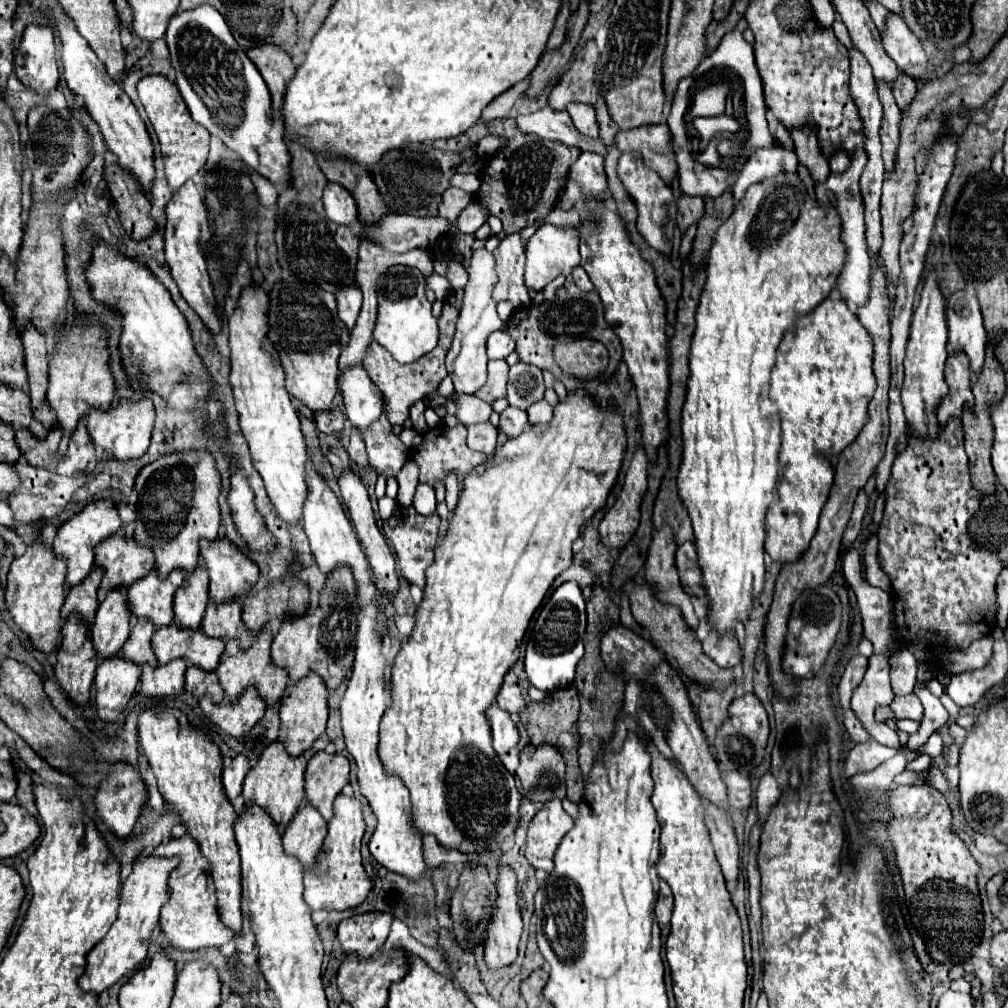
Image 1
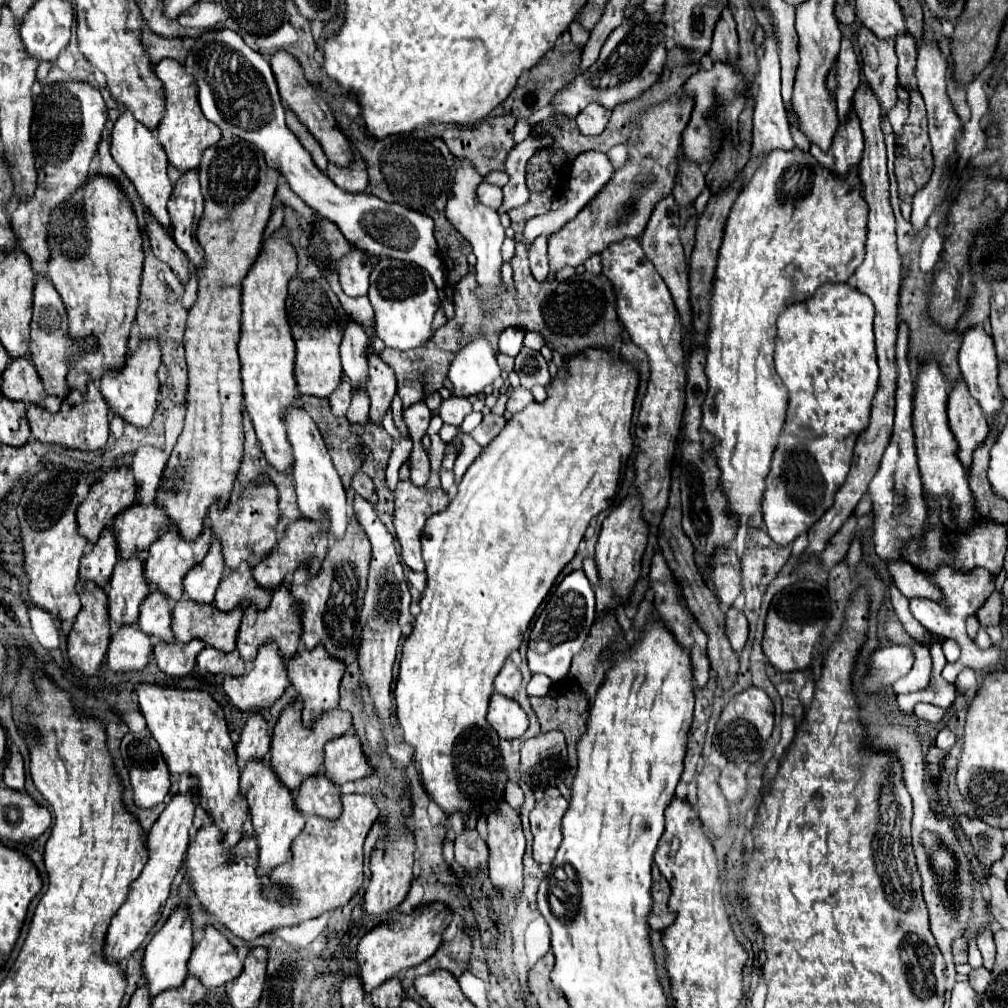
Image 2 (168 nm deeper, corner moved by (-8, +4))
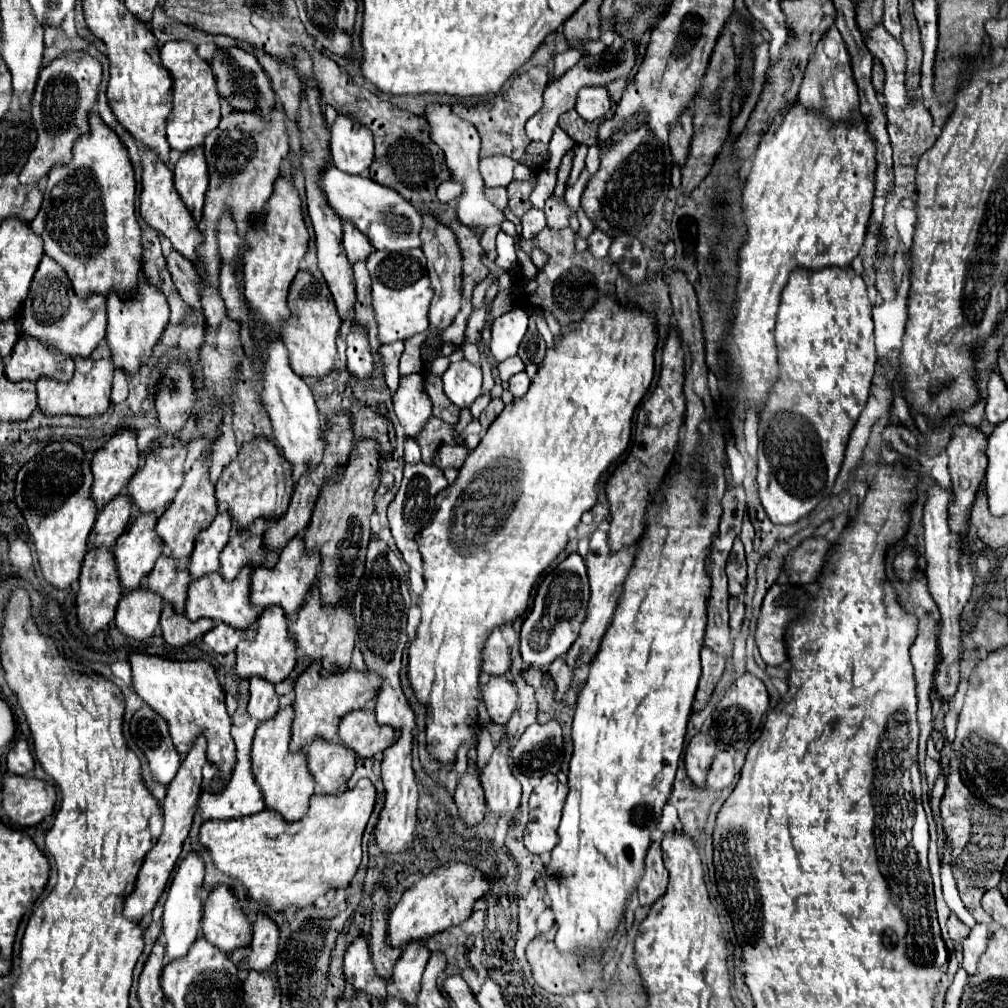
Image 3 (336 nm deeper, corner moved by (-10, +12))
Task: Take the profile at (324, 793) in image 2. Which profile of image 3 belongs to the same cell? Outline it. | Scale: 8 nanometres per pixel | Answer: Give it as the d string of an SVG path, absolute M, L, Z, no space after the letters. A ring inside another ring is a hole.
M315 738L315 742L307 748L307 764L317 782L317 786L325 794L335 794L353 774L357 758L339 742L323 742L323 738Z

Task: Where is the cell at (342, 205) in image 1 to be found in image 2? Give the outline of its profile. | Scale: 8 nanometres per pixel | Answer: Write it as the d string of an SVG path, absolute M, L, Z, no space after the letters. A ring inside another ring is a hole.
M359 160L347 168L341 168L341 166L333 166L329 164L327 168L327 176L331 178L331 182L335 186L339 186L341 190L349 192L349 194L363 194L367 190L367 168L365 164Z

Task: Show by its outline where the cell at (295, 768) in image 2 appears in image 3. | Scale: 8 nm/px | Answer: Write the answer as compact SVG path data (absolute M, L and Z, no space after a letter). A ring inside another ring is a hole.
M311 662L309 668L297 678L295 682L295 718L293 718L293 738L291 738L291 750L307 750L313 738L323 736L327 740L339 740L337 728L341 718L351 712L365 708L367 702L375 698L375 686L379 686L379 678L375 674L367 674L365 670L347 668L343 674L331 674L331 678L323 678L319 674L319 662Z

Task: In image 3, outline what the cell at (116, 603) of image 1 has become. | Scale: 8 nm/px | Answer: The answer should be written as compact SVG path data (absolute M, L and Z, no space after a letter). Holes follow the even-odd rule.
M135 514L133 520L127 524L125 532L117 538L117 542L113 546L119 578L121 578L121 584L125 590L139 588L141 582L145 580L145 576L153 570L155 560L163 554L163 542L159 542L159 538L155 534L155 522L157 522L155 514Z

